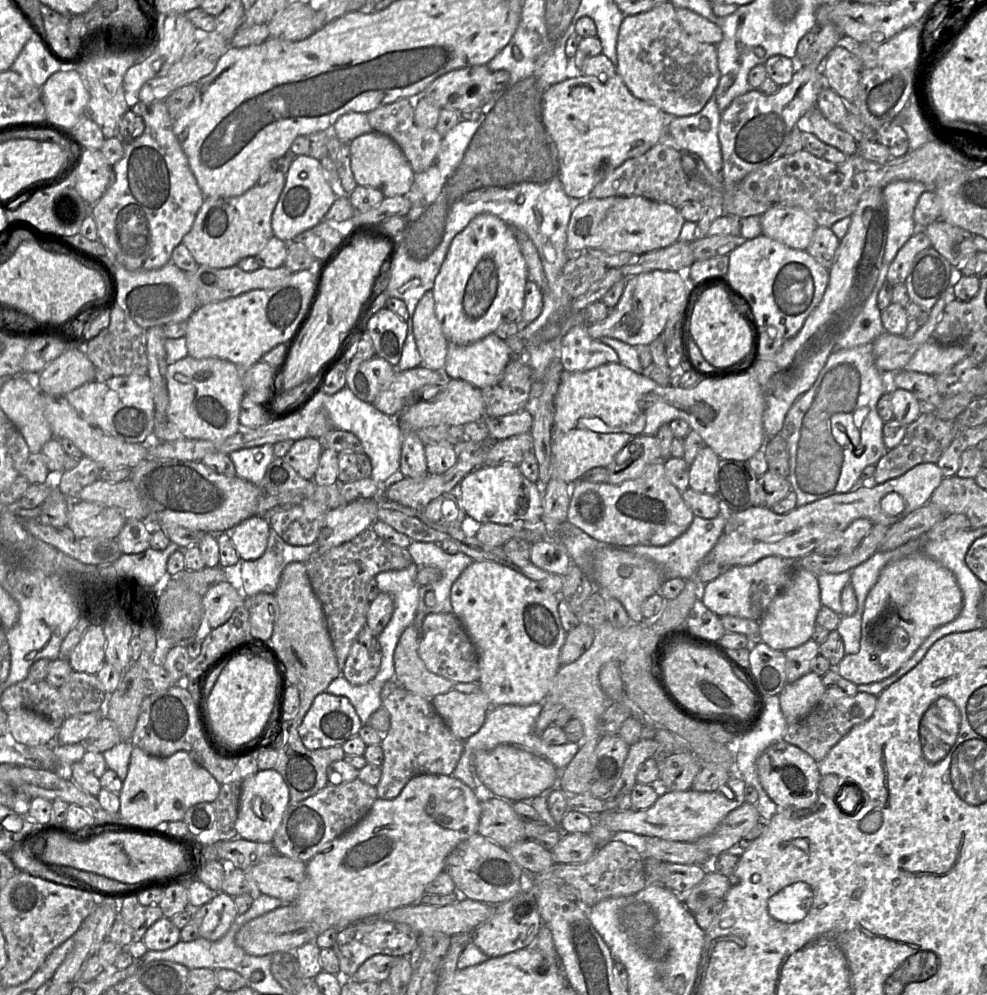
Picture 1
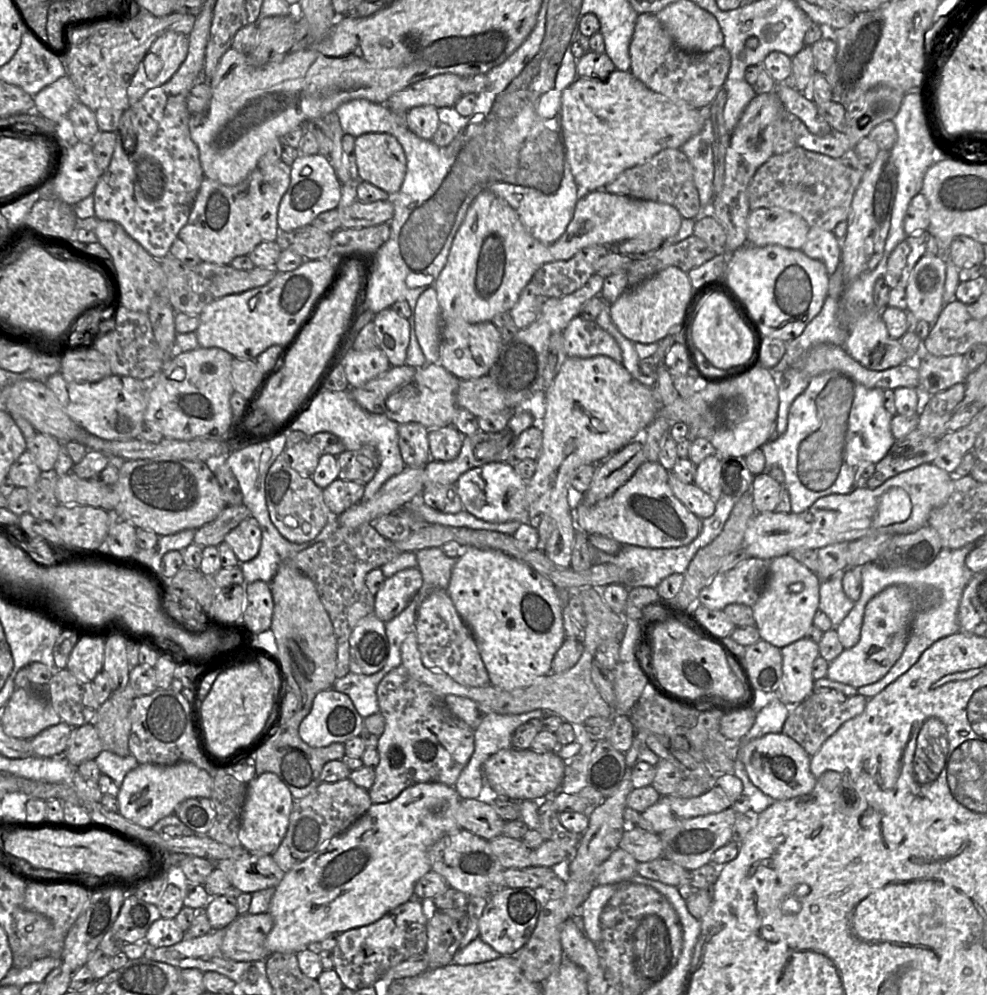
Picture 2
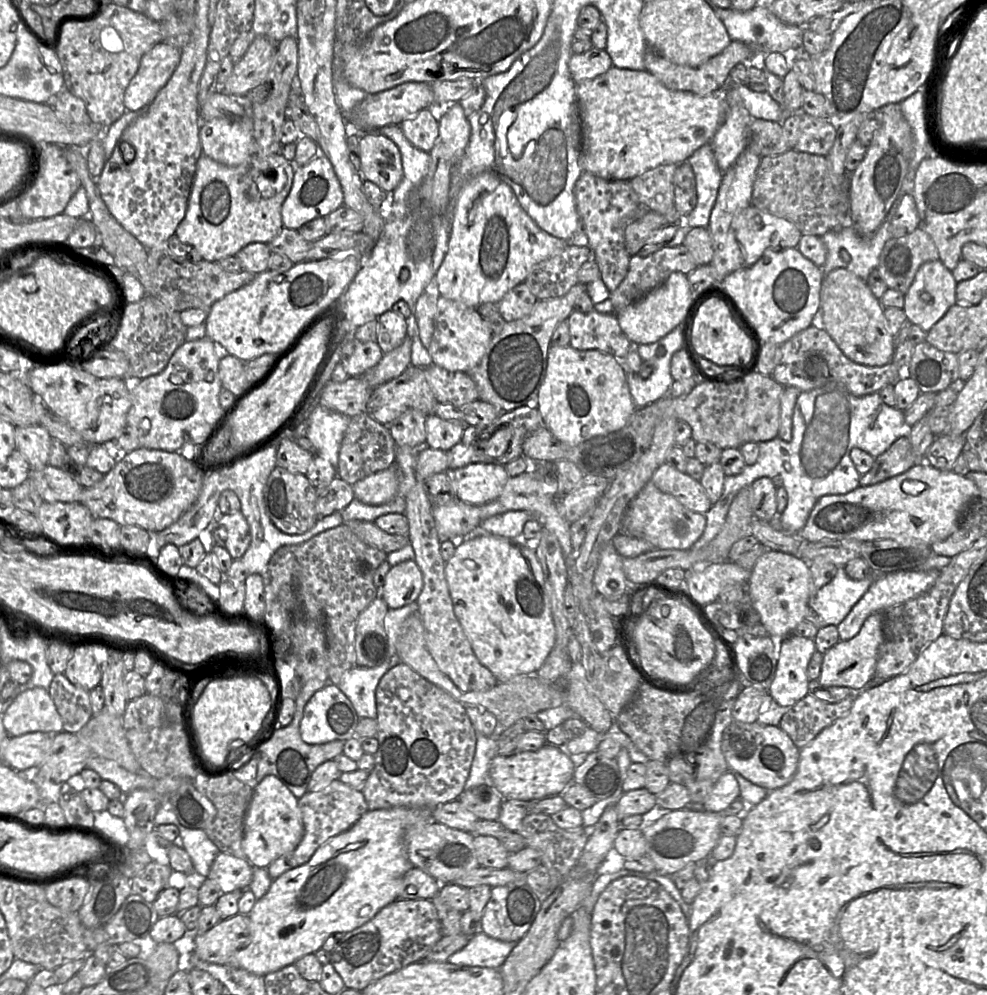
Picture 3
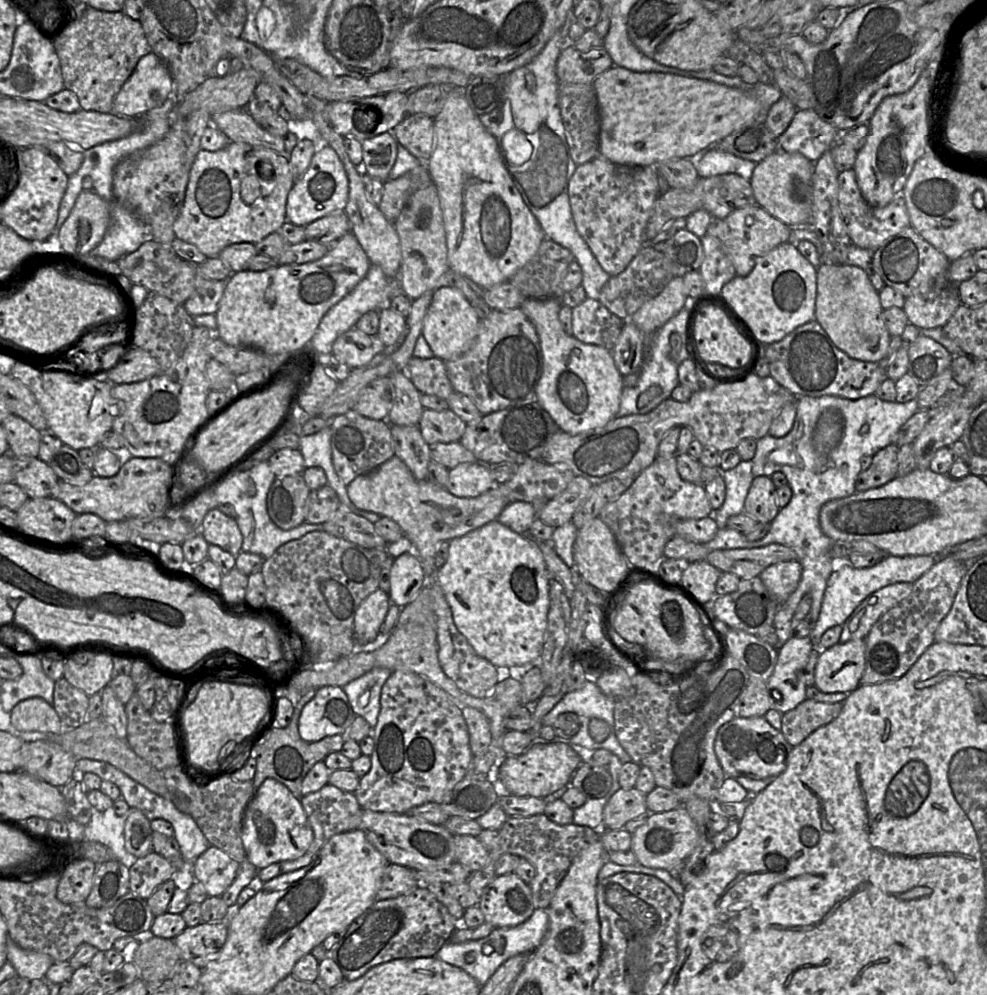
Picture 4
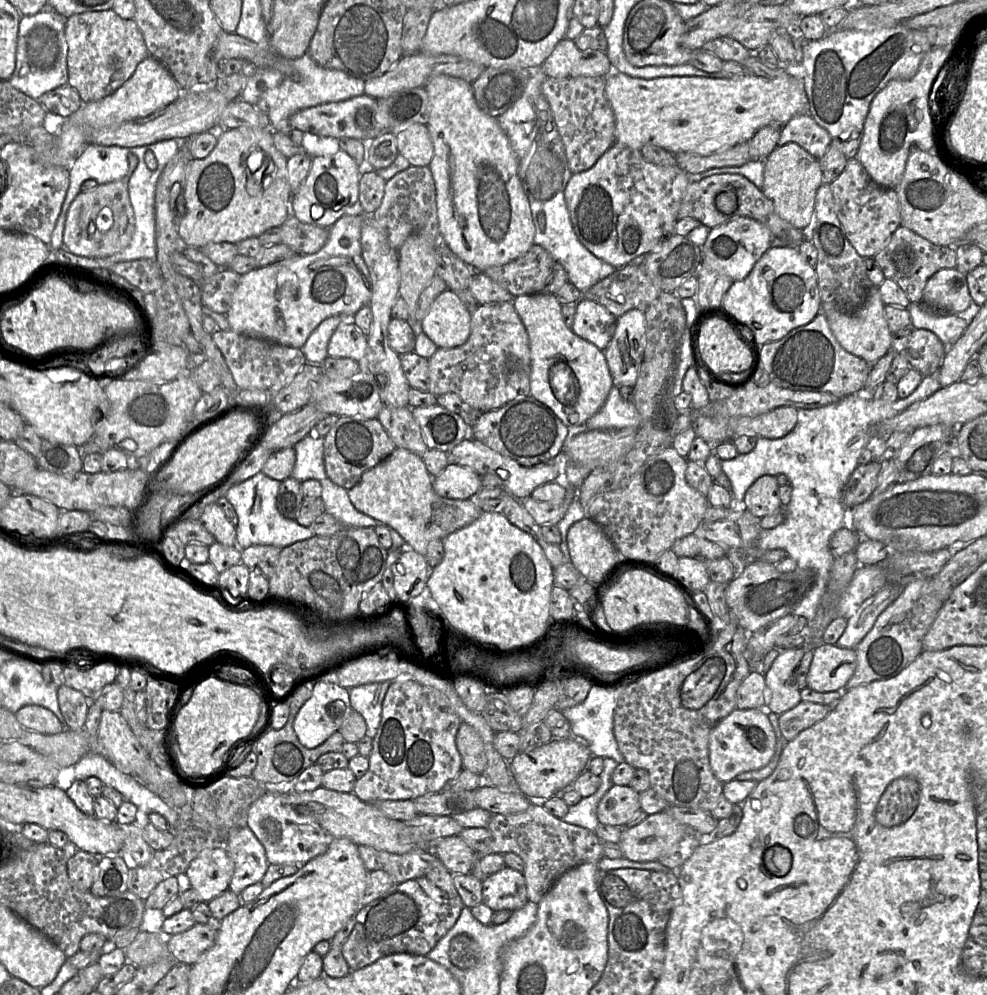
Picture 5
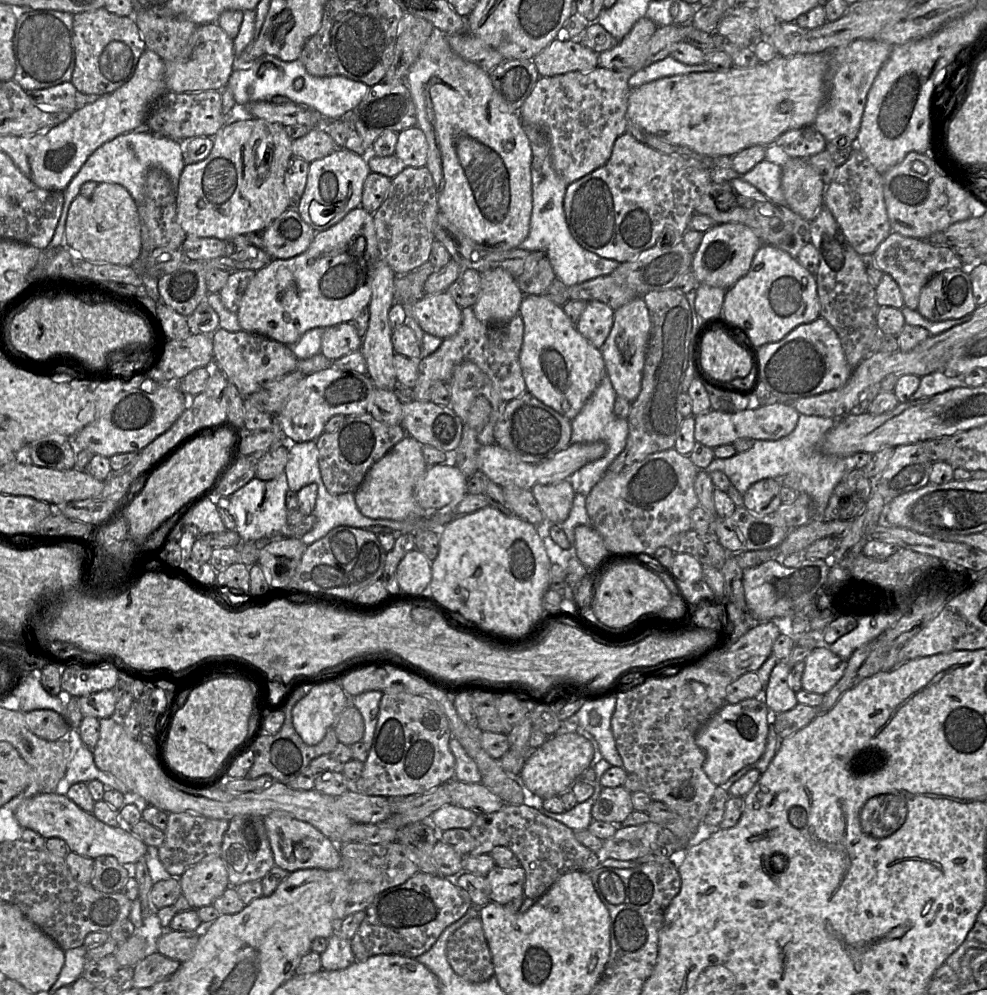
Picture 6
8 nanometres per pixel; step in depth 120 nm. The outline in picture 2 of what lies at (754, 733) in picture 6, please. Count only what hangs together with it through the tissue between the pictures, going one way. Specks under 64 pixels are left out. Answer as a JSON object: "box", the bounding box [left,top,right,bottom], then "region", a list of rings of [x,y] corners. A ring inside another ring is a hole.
{"box":[738,732,815,801],"region":[[[782,732],[769,733],[742,745],[738,751],[738,759],[744,764],[751,782],[776,801],[806,795],[815,786],[815,778],[810,770],[810,755]]]}

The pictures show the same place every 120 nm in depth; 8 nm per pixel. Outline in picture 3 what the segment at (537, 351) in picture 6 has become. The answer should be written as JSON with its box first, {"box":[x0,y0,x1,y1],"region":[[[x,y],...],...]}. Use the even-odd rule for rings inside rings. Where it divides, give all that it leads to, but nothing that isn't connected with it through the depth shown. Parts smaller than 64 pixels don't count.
{"box":[537,345,637,446],"region":[[[550,345],[546,375],[540,387],[537,402],[544,426],[558,440],[572,446],[623,428],[637,409],[630,394],[626,370],[621,361],[596,349],[577,350],[570,345]]]}

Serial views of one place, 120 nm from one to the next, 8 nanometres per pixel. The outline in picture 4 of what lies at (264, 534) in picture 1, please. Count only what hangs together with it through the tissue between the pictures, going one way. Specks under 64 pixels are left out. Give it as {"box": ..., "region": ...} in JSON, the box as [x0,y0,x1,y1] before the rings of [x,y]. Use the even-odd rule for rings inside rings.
{"box":[200,507,243,556],"region":[[[217,507],[205,515],[200,533],[209,544],[215,544],[234,556],[242,551],[243,536],[236,519],[225,515]]]}

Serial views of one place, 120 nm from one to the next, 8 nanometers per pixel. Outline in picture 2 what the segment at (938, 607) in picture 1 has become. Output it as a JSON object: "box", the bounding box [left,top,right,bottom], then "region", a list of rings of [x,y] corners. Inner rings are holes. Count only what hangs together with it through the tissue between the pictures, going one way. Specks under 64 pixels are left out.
{"box":[829,585,917,688],"region":[[[891,585],[875,595],[866,605],[858,643],[829,663],[830,680],[860,688],[880,680],[902,655],[917,610],[917,593],[900,585]]]}

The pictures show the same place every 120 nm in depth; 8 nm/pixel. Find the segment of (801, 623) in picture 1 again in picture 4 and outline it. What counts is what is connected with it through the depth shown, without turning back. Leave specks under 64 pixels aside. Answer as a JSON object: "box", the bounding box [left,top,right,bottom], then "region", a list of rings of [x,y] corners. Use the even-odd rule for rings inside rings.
{"box":[759,560,802,606],"region":[[[791,560],[770,565],[761,572],[759,577],[780,606],[797,588],[801,575],[802,566],[800,562]]]}

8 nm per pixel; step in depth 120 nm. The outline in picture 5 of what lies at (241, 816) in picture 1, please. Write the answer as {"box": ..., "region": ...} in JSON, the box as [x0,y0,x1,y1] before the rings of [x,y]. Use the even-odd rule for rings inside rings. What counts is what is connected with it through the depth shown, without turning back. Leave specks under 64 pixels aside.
{"box":[246,791,333,865],"region":[[[267,791],[248,809],[246,823],[265,848],[269,864],[303,865],[318,855],[325,853],[333,839],[309,815],[300,814],[286,803],[281,791]]]}

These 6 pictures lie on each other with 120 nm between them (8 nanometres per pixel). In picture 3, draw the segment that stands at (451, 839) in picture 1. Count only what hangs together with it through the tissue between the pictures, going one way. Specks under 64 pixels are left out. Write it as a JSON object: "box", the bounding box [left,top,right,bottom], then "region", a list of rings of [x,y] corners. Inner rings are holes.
{"box":[227,807,433,976],"region":[[[394,807],[390,809],[368,810],[360,819],[348,830],[329,838],[323,843],[312,855],[308,862],[290,869],[273,879],[268,892],[256,900],[252,910],[248,914],[250,919],[250,943],[239,950],[237,950],[229,959],[227,966],[234,968],[241,968],[253,974],[265,976],[270,972],[277,971],[284,966],[294,964],[302,956],[315,953],[320,949],[324,941],[335,933],[345,933],[352,931],[368,921],[370,921],[383,907],[398,899],[399,887],[402,882],[404,874],[414,867],[409,860],[407,851],[407,831],[415,823],[421,820],[433,820],[431,818],[432,809],[421,809],[412,807]]]}

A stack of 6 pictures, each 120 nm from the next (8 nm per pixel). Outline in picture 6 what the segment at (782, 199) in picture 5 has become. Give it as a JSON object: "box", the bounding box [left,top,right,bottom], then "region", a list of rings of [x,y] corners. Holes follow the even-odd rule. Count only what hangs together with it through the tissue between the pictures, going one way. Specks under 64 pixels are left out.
{"box":[781,158,826,221],"region":[[[789,158],[782,168],[781,188],[786,206],[806,221],[813,221],[824,206],[826,185],[807,159]]]}

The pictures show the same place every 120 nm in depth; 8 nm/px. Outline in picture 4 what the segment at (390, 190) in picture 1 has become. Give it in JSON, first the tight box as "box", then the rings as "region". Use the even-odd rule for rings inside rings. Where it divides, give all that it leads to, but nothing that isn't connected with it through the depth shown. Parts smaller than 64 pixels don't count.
{"box":[362,132,397,181],"region":[[[390,132],[382,133],[376,137],[363,140],[362,161],[366,174],[386,181],[397,158],[397,141]]]}

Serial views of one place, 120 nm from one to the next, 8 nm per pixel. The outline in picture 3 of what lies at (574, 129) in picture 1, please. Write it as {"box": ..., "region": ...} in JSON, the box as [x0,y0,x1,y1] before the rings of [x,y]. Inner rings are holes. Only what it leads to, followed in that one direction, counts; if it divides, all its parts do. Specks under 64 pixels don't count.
{"box":[576,65,725,180],"region":[[[614,65],[606,73],[576,84],[576,106],[581,125],[582,171],[606,180],[631,180],[660,165],[687,162],[697,149],[712,141],[725,114],[725,102],[720,94],[698,96],[671,90],[646,70],[630,70]]]}

